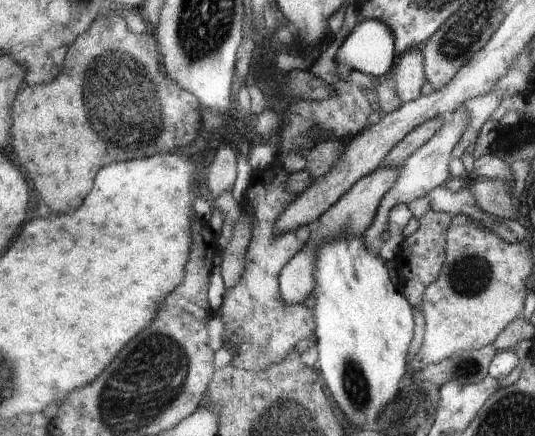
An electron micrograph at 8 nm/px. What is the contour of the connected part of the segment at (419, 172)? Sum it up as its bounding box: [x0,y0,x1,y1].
[365,107,469,252]

